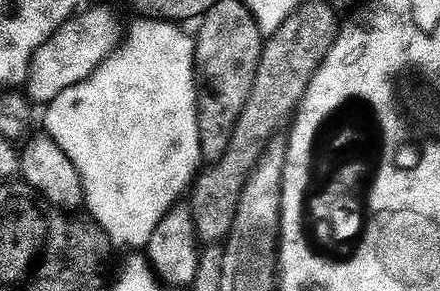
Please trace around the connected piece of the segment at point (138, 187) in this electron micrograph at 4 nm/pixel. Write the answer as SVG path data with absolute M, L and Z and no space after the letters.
M161 19L158 21L156 27L147 30L147 33L140 24L134 25L132 39L124 49L119 49L114 55L105 58L90 78L80 84L70 86L60 96L56 97L46 109L48 113L44 117L45 127L43 128L48 136L56 142L58 147L66 153L70 161L72 161L72 165L76 167L76 171L78 171L78 175L81 177L82 186L85 188L84 205L87 214L109 235L113 248L116 249L128 246L126 248L138 251L147 248L152 235L154 235L154 231L158 229L158 225L165 220L172 208L179 204L179 201L183 198L181 196L183 194L185 196L189 192L189 189L193 186L202 169L201 162L197 156L195 158L186 158L192 149L188 145L182 145L182 131L170 120L170 109L178 108L182 101L182 77L176 73L178 64L188 59L188 56L182 53L182 49L178 49L178 35L175 32L177 28L175 22Z

